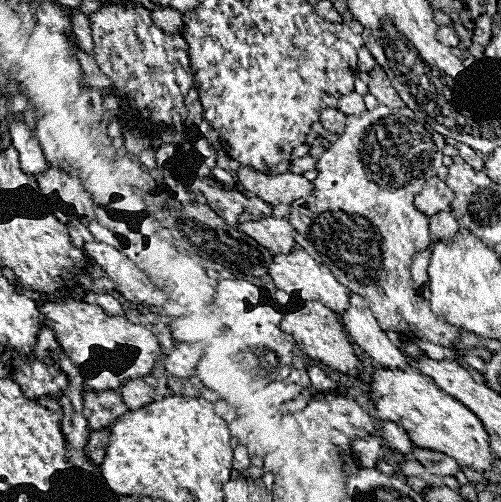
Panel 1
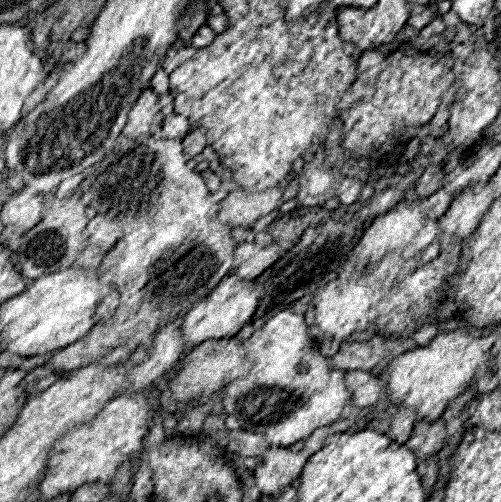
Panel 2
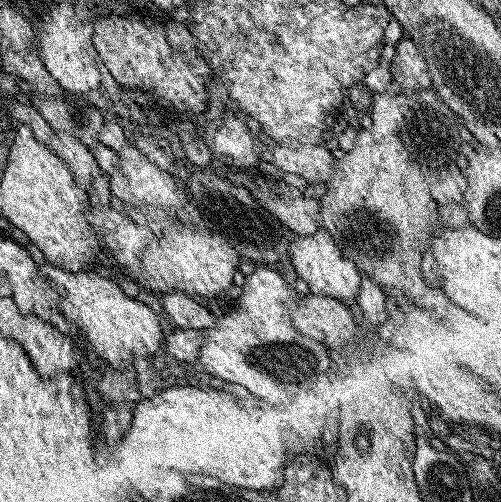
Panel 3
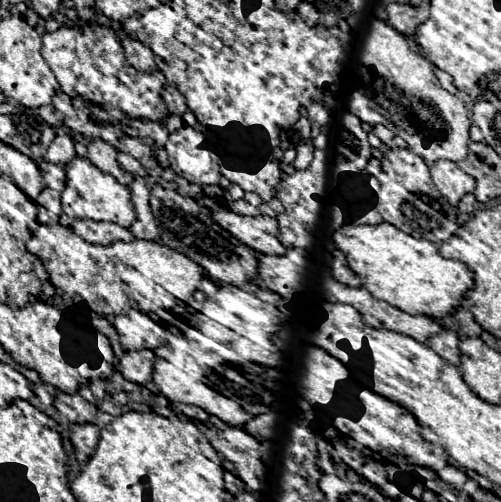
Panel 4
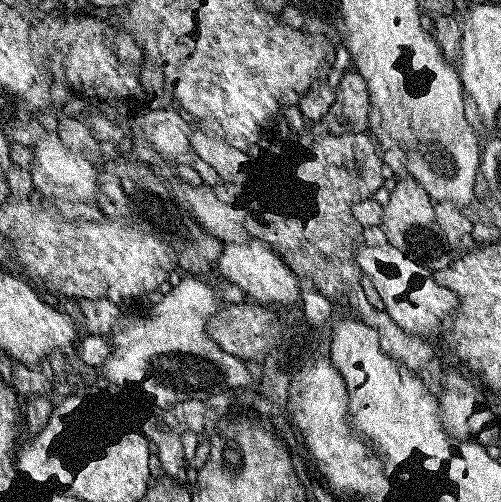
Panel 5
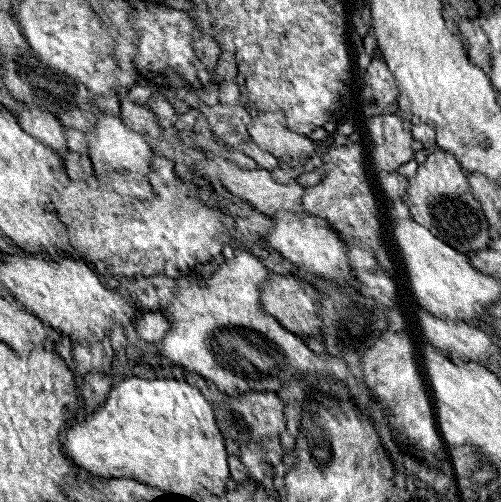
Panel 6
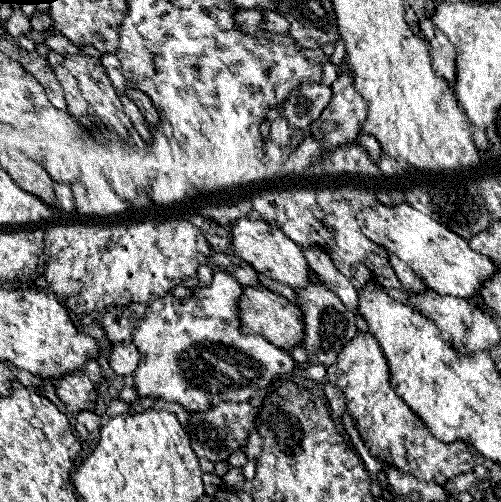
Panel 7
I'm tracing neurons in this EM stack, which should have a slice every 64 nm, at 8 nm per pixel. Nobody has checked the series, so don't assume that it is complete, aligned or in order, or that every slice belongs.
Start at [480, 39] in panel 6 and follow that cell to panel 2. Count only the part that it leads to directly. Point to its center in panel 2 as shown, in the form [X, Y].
[71, 51]

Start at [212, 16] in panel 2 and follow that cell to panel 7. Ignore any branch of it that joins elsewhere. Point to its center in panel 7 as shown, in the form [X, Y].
[248, 22]

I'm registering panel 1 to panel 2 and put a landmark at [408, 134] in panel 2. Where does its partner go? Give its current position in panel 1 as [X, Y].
[121, 89]

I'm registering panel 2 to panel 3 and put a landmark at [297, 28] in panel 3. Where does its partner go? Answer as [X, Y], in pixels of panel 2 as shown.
[254, 62]

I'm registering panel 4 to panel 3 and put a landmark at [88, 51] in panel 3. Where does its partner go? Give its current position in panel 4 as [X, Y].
[37, 66]

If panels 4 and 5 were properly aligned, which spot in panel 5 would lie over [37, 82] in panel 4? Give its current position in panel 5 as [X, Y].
[18, 69]

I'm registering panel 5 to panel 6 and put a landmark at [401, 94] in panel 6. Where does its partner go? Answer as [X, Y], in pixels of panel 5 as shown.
[373, 109]

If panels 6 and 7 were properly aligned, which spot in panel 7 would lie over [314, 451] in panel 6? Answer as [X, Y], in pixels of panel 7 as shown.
[285, 447]

